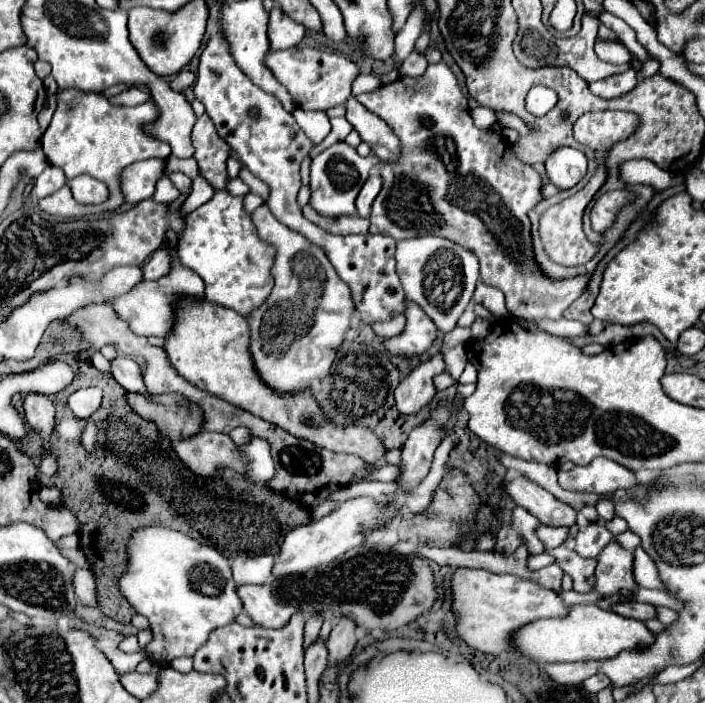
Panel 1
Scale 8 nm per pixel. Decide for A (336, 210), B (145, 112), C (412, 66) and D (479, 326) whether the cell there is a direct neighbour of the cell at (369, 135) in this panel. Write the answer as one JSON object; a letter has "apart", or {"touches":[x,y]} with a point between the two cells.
{"A":{"touches":[376,157]},"B":"apart","C":"apart","D":"apart"}

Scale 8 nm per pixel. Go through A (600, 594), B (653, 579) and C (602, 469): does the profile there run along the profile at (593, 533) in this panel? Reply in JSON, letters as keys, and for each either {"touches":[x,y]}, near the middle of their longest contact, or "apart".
{"A":{"touches":[604,546]},"B":"apart","C":"apart"}

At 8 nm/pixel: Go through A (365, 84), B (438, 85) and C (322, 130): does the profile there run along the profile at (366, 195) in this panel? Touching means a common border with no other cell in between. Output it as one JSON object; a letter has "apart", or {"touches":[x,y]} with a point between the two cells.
{"A":"apart","B":{"touches":[377,193]},"C":"apart"}

